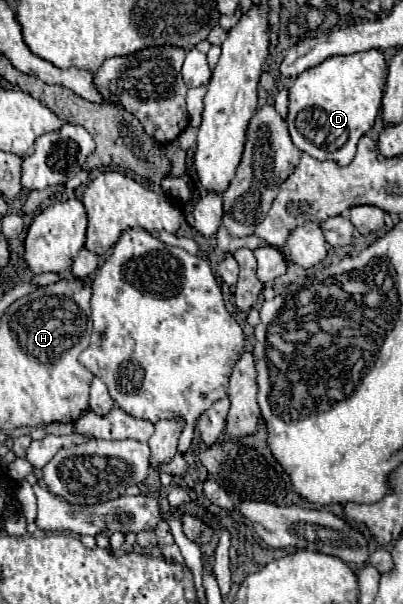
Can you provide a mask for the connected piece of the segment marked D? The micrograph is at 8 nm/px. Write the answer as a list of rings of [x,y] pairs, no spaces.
[[[368,49],[352,55],[328,57],[324,63],[300,73],[290,87],[288,129],[294,145],[316,157],[348,165],[356,153],[358,139],[368,133],[378,117],[384,91],[386,59],[382,51]]]

